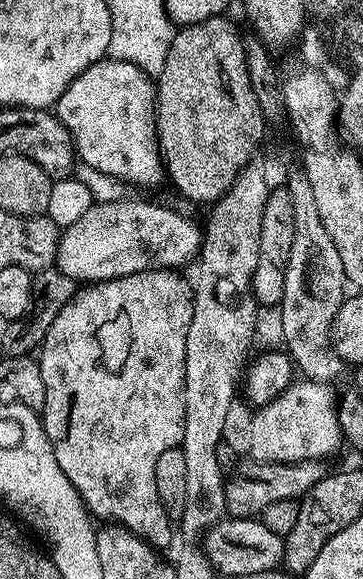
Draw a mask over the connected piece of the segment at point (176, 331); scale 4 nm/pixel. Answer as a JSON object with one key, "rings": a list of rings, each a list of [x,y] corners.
{"rings":[[[149,268],[140,273],[118,277],[112,281],[97,281],[88,284],[86,287],[80,288],[78,292],[76,292],[75,297],[69,299],[69,303],[65,303],[65,307],[61,307],[61,311],[57,311],[57,319],[53,319],[53,327],[49,327],[49,331],[45,335],[42,345],[40,345],[37,350],[37,360],[39,363],[39,370],[41,371],[41,383],[45,383],[45,403],[41,410],[41,420],[45,427],[45,435],[53,447],[53,455],[57,455],[57,467],[61,467],[61,471],[65,471],[69,483],[73,483],[73,487],[79,492],[79,498],[83,500],[83,504],[87,506],[88,510],[90,510],[96,518],[107,517],[103,519],[110,519],[112,522],[118,523],[122,528],[128,529],[130,533],[134,533],[136,537],[142,538],[155,547],[160,547],[159,545],[163,545],[167,541],[167,525],[163,522],[165,510],[158,499],[157,482],[154,479],[157,457],[164,454],[164,452],[170,448],[182,446],[183,432],[185,431],[185,395],[183,394],[183,388],[185,387],[185,379],[187,378],[187,340],[189,339],[189,323],[193,319],[193,299],[195,298],[195,294],[193,292],[192,282],[188,280],[188,278],[186,281],[181,274],[182,272],[174,269]]]}

